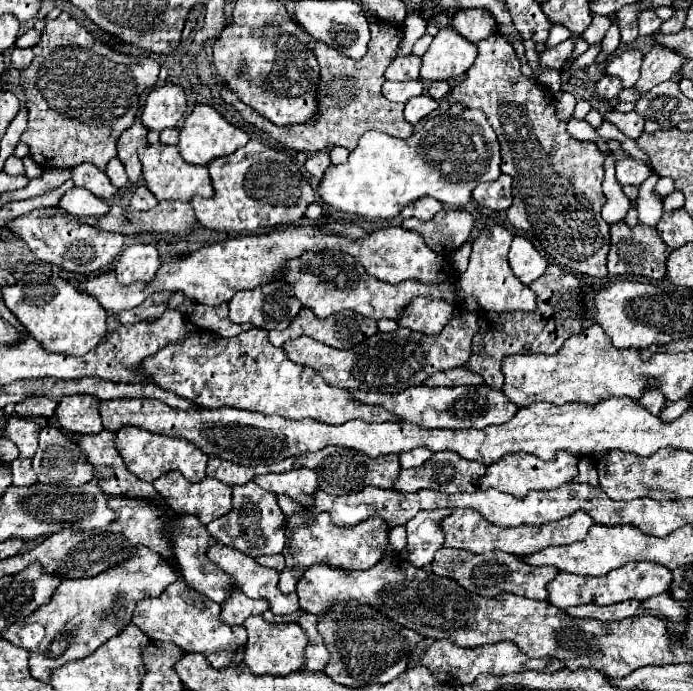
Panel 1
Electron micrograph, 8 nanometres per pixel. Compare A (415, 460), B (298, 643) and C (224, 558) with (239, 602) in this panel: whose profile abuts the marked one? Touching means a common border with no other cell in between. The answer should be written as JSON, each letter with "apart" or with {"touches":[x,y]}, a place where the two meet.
{"A":"apart","B":{"touches":[249,617]},"C":{"touches":[253,597]}}

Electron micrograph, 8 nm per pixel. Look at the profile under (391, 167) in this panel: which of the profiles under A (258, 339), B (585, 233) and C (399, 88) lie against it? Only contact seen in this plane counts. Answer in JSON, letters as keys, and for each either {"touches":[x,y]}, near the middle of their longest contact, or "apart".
{"A":"apart","B":{"touches":[494,133]},"C":"apart"}

